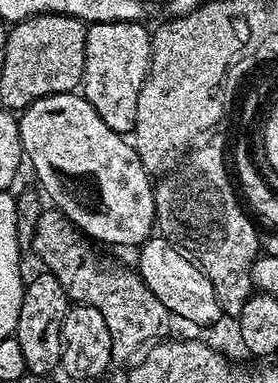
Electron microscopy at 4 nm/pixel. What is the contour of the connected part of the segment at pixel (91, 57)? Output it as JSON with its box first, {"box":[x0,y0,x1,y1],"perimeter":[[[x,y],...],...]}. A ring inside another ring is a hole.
{"box":[83,22,153,136],"perimeter":[[[95,22],[87,29],[83,97],[103,116],[103,124],[122,136],[132,135],[135,128],[135,108],[153,51],[150,31],[143,27],[141,22]]]}

